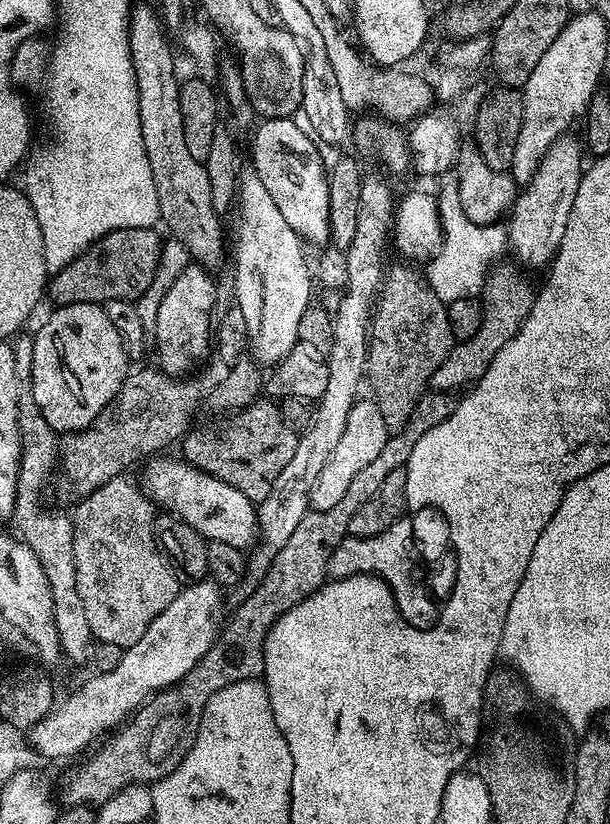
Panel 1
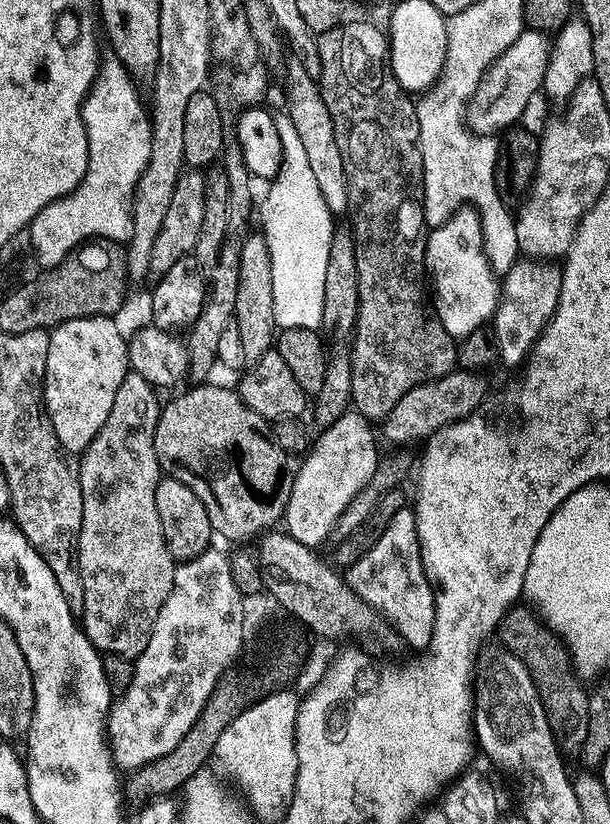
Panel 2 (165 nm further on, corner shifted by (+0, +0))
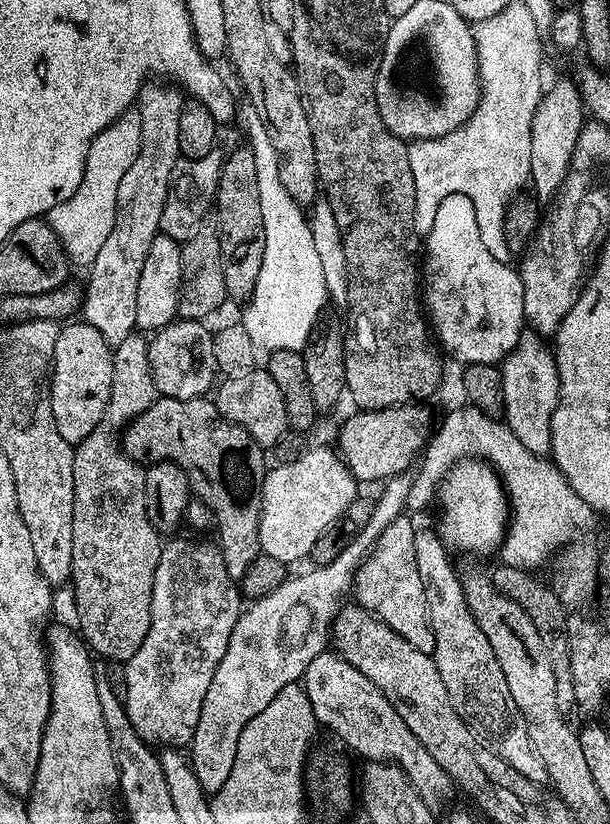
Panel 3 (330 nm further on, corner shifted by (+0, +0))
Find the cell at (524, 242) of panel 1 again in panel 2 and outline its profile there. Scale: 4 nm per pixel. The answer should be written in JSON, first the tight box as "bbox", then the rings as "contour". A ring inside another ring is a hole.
{"bbox":[490,258,564,366],"contour":[[[520,258],[502,276],[496,315],[490,324],[496,331],[496,345],[500,351],[498,360],[501,365],[520,366],[528,359],[528,353],[536,345],[536,340],[558,306],[563,273],[564,269],[559,263],[544,258]]]}

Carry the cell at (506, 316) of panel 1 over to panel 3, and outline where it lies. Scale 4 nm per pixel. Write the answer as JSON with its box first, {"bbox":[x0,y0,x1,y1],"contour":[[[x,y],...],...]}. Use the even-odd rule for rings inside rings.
{"bbox":[338,402,434,482],"contour":[[[413,402],[399,404],[397,408],[383,408],[373,412],[353,411],[353,416],[340,428],[338,455],[348,465],[348,469],[357,481],[387,482],[393,476],[407,473],[417,463],[434,428],[432,412],[424,407],[428,406]]]}

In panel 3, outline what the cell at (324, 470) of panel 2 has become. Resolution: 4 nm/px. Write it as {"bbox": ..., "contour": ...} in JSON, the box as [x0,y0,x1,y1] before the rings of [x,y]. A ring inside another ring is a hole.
{"bbox":[258,447,358,566],"contour":[[[309,447],[294,462],[277,463],[276,468],[269,467],[264,474],[264,484],[260,487],[260,525],[258,538],[260,552],[270,558],[278,558],[285,566],[292,566],[295,560],[311,557],[314,542],[335,525],[344,515],[344,511],[354,502],[358,495],[358,481],[348,465],[340,459],[335,451],[328,448]]]}

